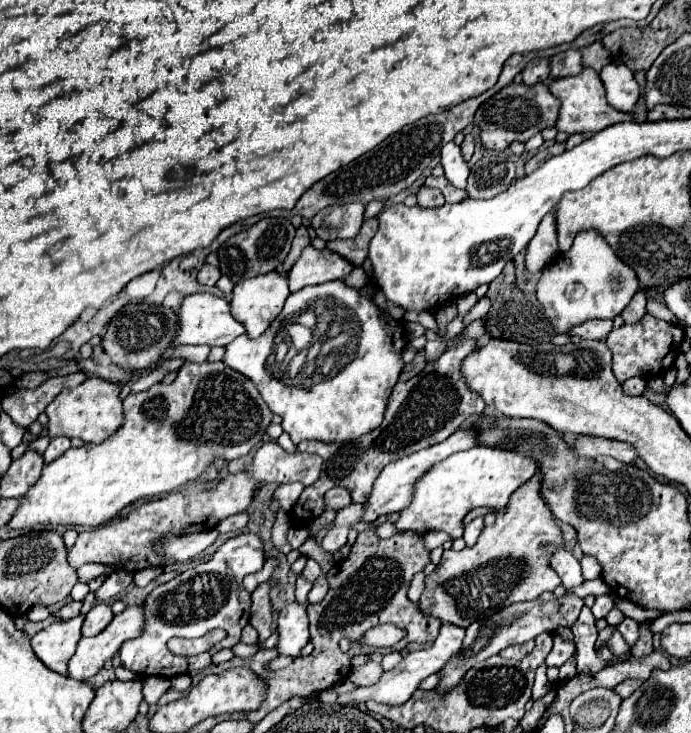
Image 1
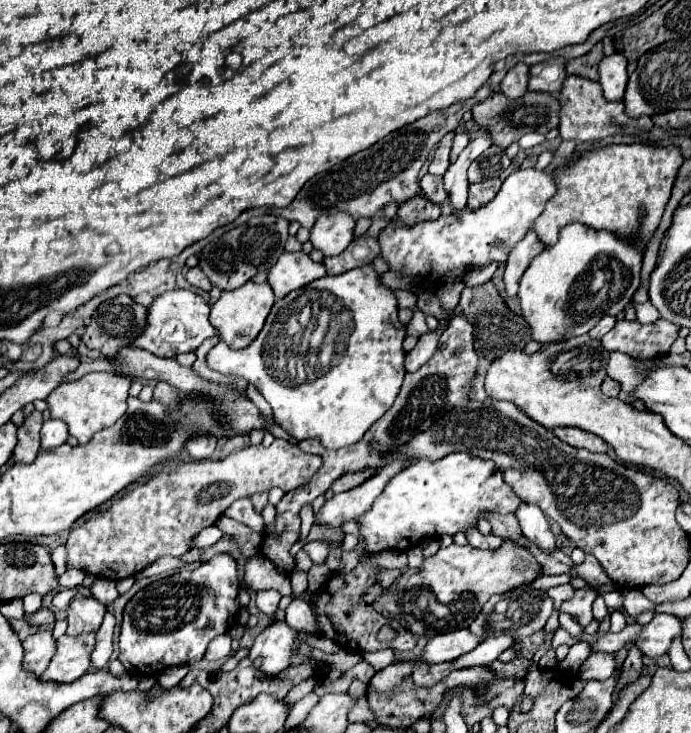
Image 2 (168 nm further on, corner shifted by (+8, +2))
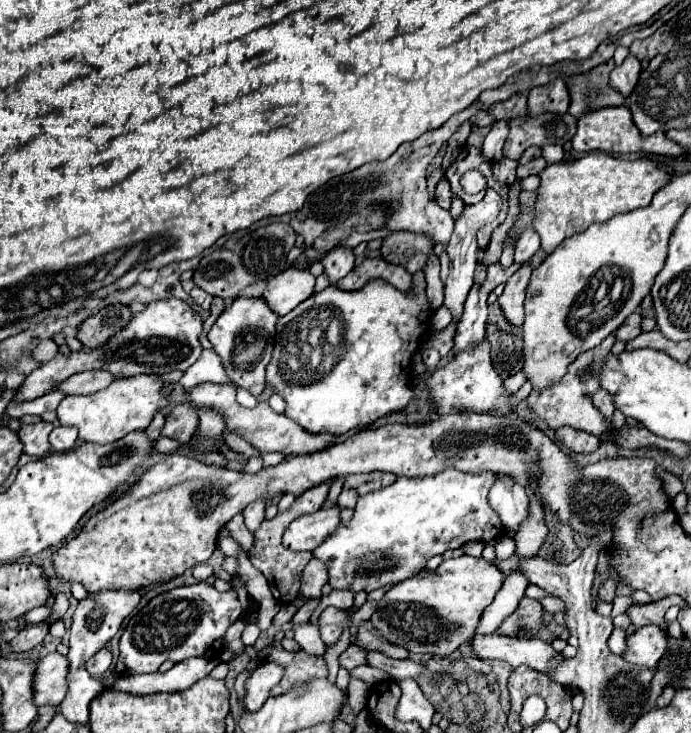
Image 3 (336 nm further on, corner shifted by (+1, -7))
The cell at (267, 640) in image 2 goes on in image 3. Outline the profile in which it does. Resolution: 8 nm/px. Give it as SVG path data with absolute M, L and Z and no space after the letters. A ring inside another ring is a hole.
M264 661L248 679L246 683L246 709L248 711L258 711L264 701L270 697L270 689L274 685L280 683L280 679L284 677L286 667L282 667L280 663L272 663L272 661Z

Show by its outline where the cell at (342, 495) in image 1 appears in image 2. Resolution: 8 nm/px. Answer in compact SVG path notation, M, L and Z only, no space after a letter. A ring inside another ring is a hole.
M359 470L359 474L343 474L341 478L337 478L337 482L333 482L331 490L337 492L347 492L359 484L363 484L367 478L371 478L377 470Z

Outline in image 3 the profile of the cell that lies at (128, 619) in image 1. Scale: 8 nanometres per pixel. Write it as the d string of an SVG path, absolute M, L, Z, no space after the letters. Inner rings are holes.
M60 653L46 655L36 669L34 703L60 705L68 693L68 657Z

